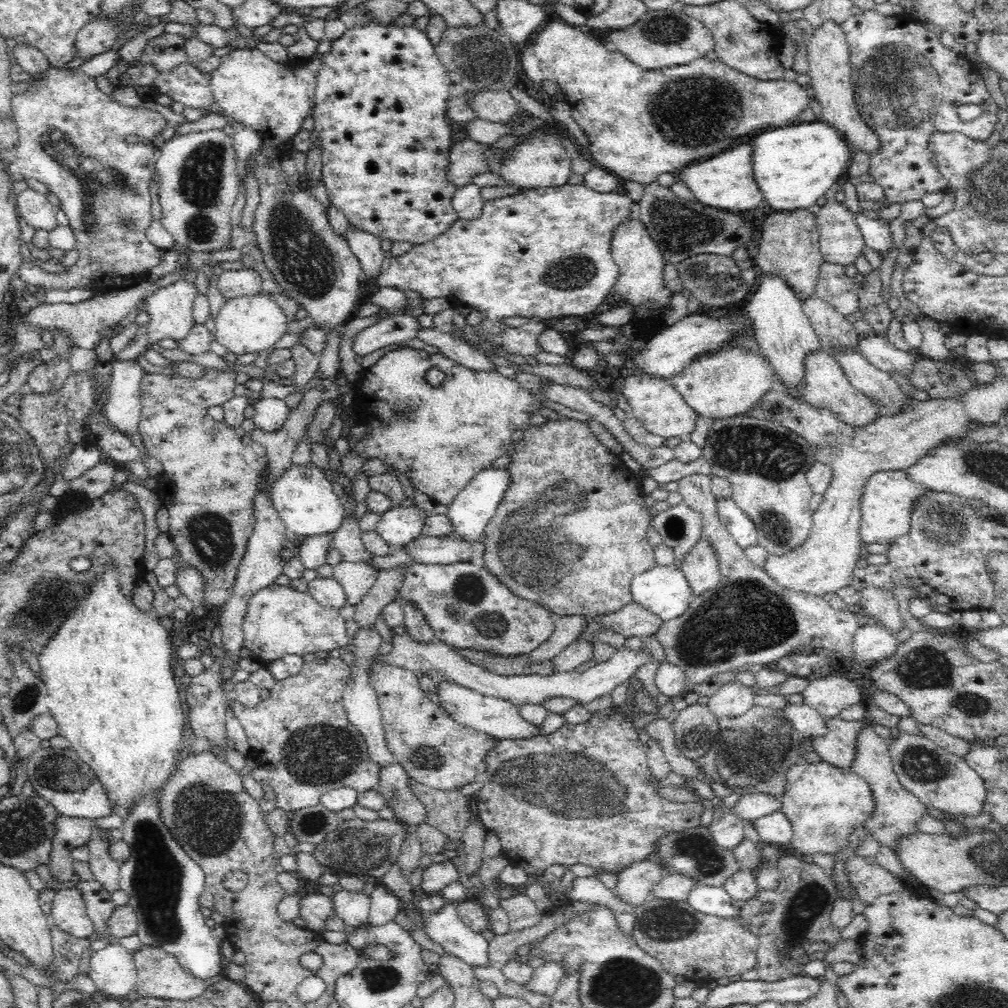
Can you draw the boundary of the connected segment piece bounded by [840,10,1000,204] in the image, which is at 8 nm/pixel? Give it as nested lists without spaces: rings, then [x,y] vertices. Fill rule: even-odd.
[[[865,10],[850,15],[840,25],[846,33],[850,51],[857,109],[862,120],[879,138],[879,149],[871,154],[868,173],[883,188],[889,204],[921,200],[930,192],[945,192],[947,180],[934,168],[931,153],[927,149],[930,136],[939,130],[962,133],[974,140],[986,141],[1000,127],[996,115],[999,107],[990,96],[979,68],[971,56],[954,53],[940,41],[940,35],[928,30],[922,22],[914,20],[908,14],[884,16],[875,10]],[[962,104],[978,104],[981,107],[980,116],[971,121],[960,119],[958,106]]]

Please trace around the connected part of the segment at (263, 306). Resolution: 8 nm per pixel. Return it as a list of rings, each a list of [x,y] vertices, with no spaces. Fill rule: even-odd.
[[[264,293],[226,301],[217,317],[215,337],[219,344],[226,347],[227,352],[236,355],[261,353],[275,346],[276,342],[286,334],[289,320],[278,307],[278,303]]]

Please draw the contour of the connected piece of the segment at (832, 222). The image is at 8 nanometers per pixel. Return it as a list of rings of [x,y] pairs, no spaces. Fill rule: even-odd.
[[[840,180],[828,188],[826,192],[826,204],[820,207],[816,213],[817,229],[819,232],[819,249],[822,251],[826,262],[838,263],[845,268],[854,263],[862,254],[865,240],[855,221],[855,213],[850,212],[844,203],[836,201],[836,193],[841,190]]]

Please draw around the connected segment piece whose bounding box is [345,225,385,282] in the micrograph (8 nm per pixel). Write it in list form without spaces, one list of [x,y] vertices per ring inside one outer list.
[[[349,225],[345,237],[349,242],[351,251],[360,262],[362,275],[378,282],[380,268],[382,268],[384,251],[380,245],[380,239],[354,225]]]

